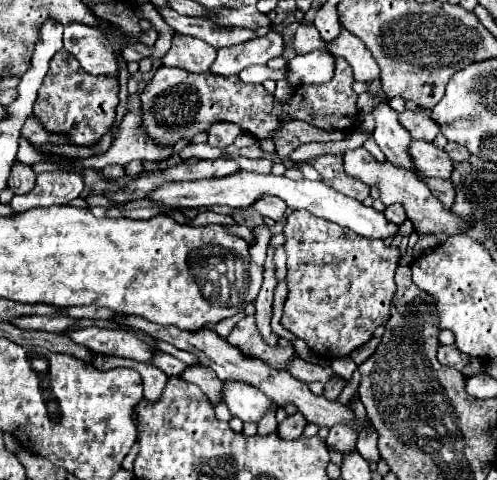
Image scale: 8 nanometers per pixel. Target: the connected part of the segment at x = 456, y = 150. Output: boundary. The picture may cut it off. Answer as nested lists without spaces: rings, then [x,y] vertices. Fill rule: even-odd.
[[[447,142],[445,152],[447,152],[455,162],[465,162],[465,160],[469,160],[469,156],[471,156],[467,150],[463,150],[463,146],[455,146],[455,142]]]

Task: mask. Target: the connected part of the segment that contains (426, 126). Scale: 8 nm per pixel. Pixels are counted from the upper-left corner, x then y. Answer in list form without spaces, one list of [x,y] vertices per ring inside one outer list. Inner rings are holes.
[[[405,110],[399,116],[399,122],[415,140],[433,142],[435,136],[439,134],[439,126],[435,126],[435,122],[431,122],[429,114],[431,114],[431,110],[419,110],[419,112]]]

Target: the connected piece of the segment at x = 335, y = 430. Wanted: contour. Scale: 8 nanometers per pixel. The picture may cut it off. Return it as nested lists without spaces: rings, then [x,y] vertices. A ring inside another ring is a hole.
[[[333,426],[325,442],[327,442],[329,450],[349,454],[351,450],[355,450],[357,434],[351,434],[351,430],[347,430],[347,426]]]

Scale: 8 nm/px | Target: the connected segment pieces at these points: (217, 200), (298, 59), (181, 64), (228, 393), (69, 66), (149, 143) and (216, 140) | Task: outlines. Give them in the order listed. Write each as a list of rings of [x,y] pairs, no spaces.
[[[239,170],[231,176],[223,176],[223,178],[209,178],[209,180],[195,180],[195,182],[167,182],[165,186],[159,186],[159,190],[151,192],[151,198],[155,202],[163,202],[167,206],[191,206],[191,208],[199,208],[199,206],[215,206],[215,204],[225,204],[231,208],[249,208],[253,206],[259,198],[263,196],[277,196],[281,200],[287,202],[287,206],[291,210],[307,210],[317,218],[325,218],[329,222],[335,222],[343,228],[349,228],[361,236],[367,238],[389,238],[389,236],[397,236],[397,226],[387,222],[387,218],[383,216],[383,212],[377,212],[375,208],[367,208],[363,202],[353,200],[337,190],[331,190],[331,186],[323,184],[323,182],[311,182],[311,180],[289,180],[285,176],[273,176],[273,174],[257,174],[257,172],[245,172]]]
[[[313,50],[303,56],[295,56],[289,62],[289,78],[291,86],[301,84],[323,84],[329,82],[335,74],[335,58],[327,50]]]
[[[176,32],[172,39],[171,50],[165,54],[165,58],[162,58],[162,64],[191,72],[207,72],[211,60],[215,60],[215,54],[217,50],[207,42]]]
[[[225,382],[223,400],[229,406],[231,414],[243,422],[259,424],[259,420],[269,412],[271,406],[277,406],[273,398],[263,394],[255,386],[247,386],[245,382]]]
[[[59,50],[51,58],[49,72],[39,88],[33,116],[49,134],[65,134],[75,146],[91,146],[113,126],[115,108],[119,104],[117,94],[119,82],[115,78],[95,78],[87,74],[67,50]]]
[[[127,112],[123,122],[119,124],[119,134],[113,140],[109,152],[103,156],[82,159],[73,168],[103,170],[107,164],[121,164],[123,166],[131,160],[167,160],[171,154],[173,154],[173,146],[159,148],[159,144],[155,144],[141,128],[139,114]]]
[[[219,122],[219,126],[211,126],[211,130],[207,134],[209,134],[209,140],[207,140],[209,146],[213,146],[213,148],[227,148],[241,134],[241,130],[235,124]]]

